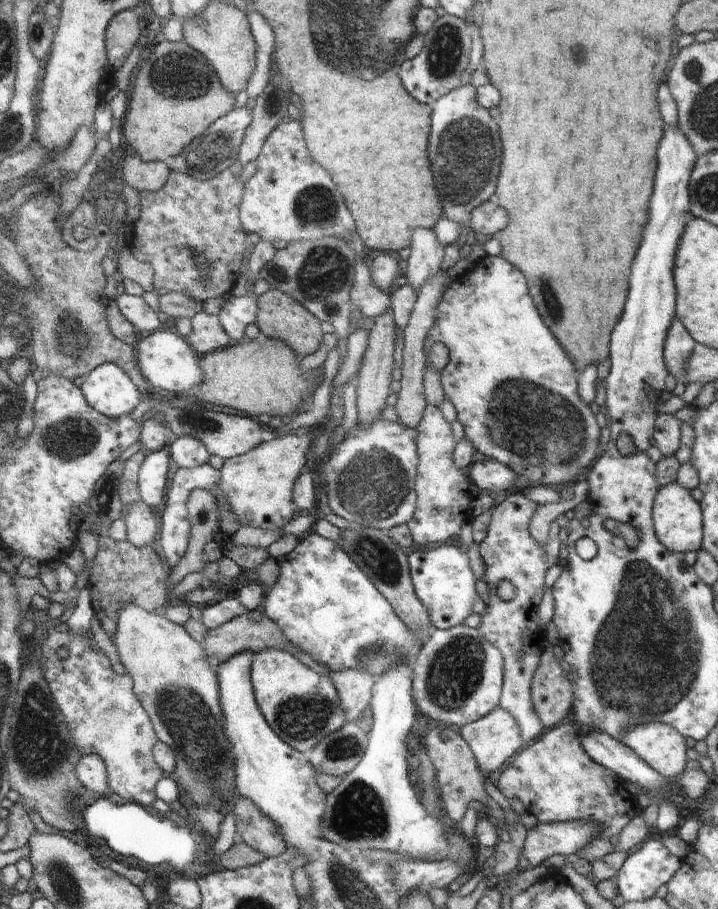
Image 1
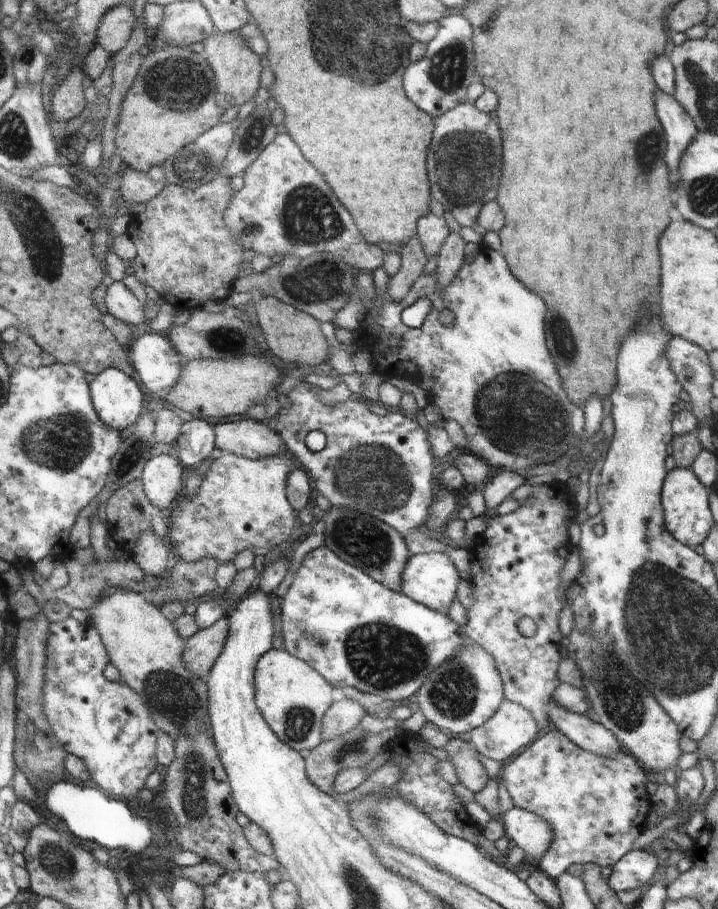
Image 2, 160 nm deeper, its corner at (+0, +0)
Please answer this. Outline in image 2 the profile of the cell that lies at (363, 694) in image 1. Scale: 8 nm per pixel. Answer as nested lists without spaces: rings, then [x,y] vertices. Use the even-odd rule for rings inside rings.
[[[342,698],[327,710],[323,718],[323,740],[336,738],[355,729],[365,715],[365,710],[359,702]]]

